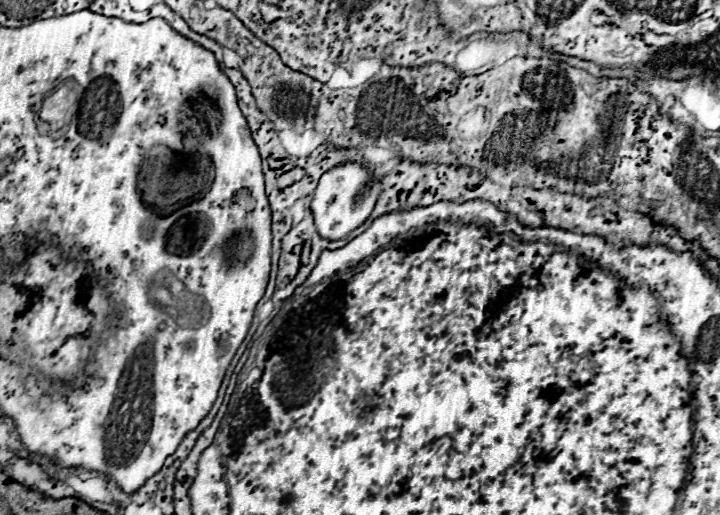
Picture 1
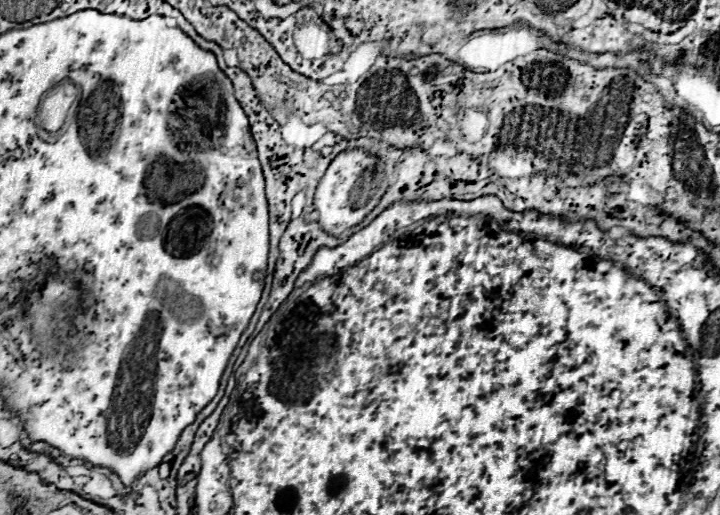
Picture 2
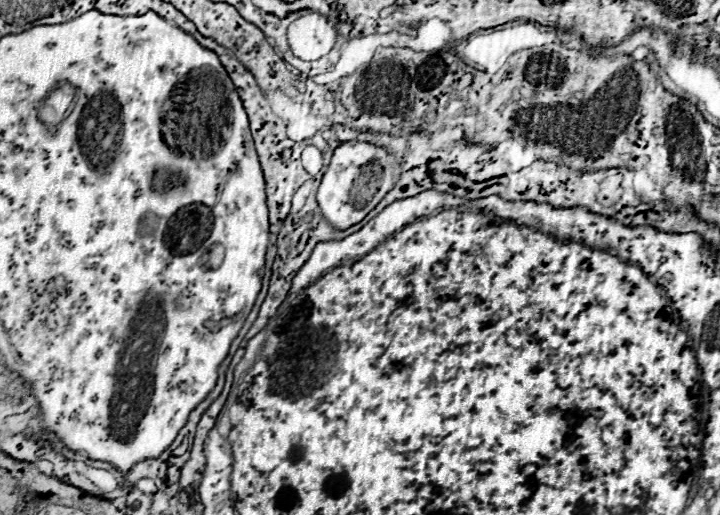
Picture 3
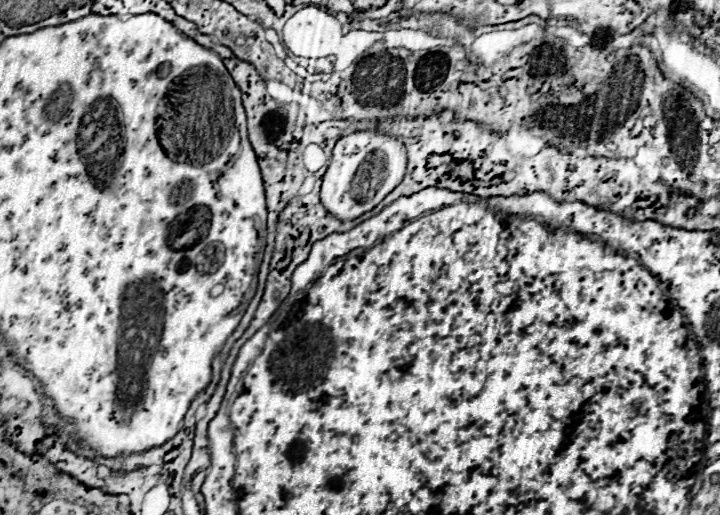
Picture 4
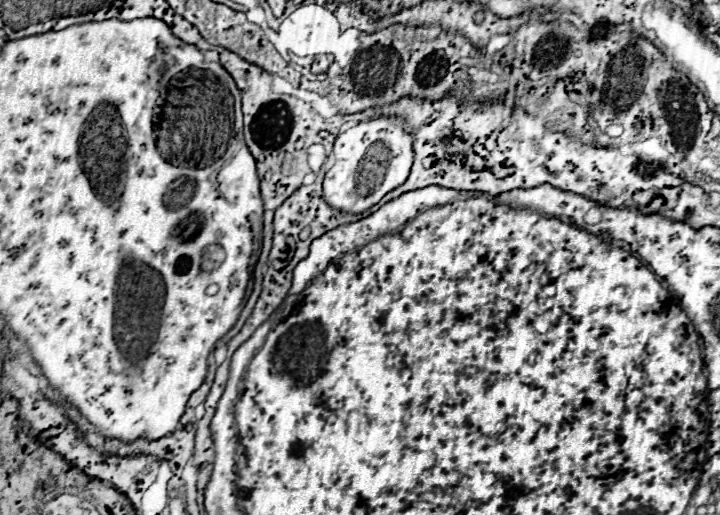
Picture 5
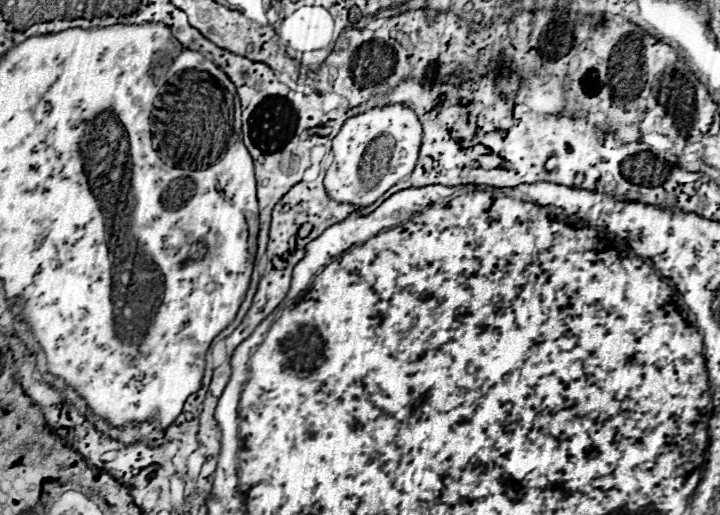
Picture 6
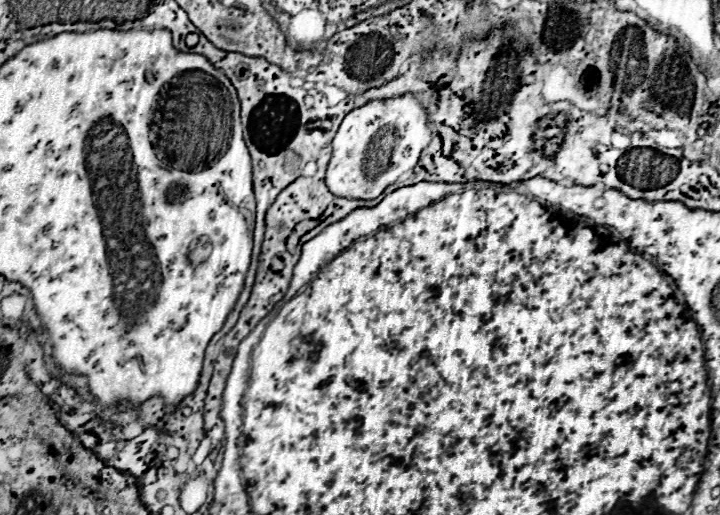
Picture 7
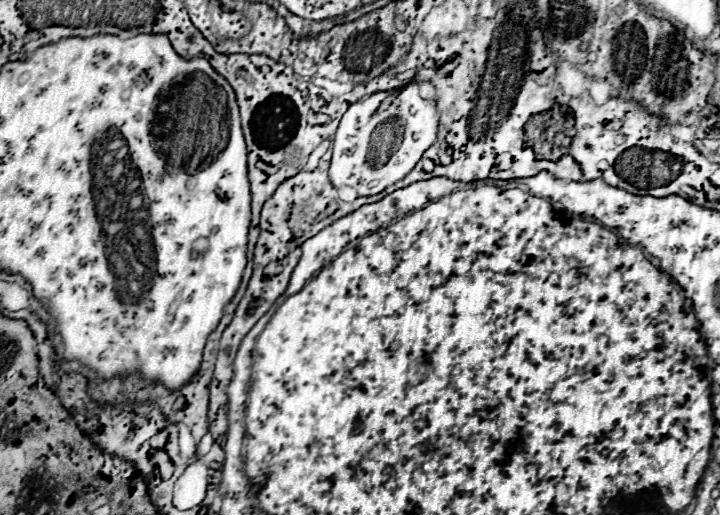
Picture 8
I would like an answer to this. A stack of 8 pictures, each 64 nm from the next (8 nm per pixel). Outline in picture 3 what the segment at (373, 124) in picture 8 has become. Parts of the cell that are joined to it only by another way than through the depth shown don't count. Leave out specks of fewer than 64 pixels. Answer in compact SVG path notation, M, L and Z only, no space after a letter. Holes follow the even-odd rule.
M346 142L334 150L332 162L324 172L322 184L316 194L320 212L324 212L324 220L328 220L332 228L346 230L358 224L392 190L392 172L384 172L388 160L390 154L384 148L378 148L368 142Z

